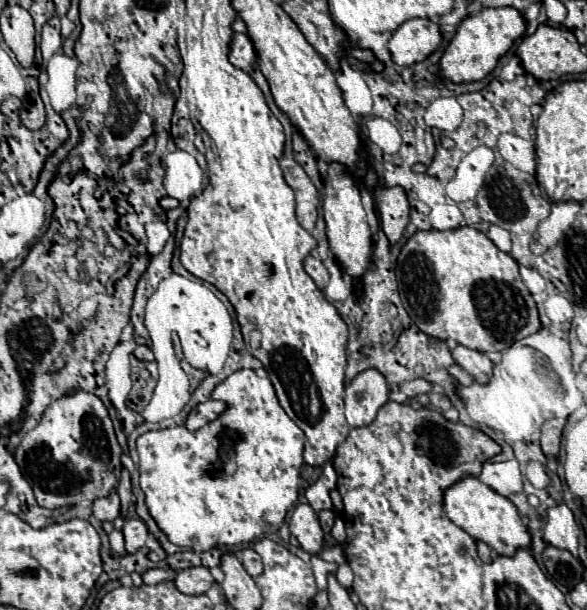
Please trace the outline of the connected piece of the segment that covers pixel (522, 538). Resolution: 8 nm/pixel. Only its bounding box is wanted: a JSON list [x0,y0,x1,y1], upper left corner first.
[445,475,531,553]

